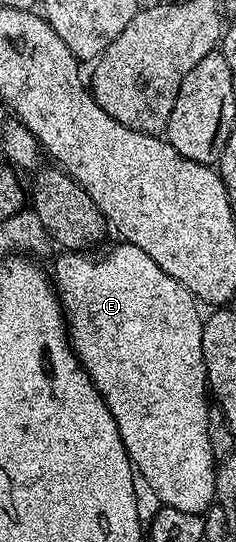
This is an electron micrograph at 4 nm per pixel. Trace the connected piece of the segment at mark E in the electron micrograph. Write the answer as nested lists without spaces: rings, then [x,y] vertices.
[[[127,243],[119,244],[120,245],[114,246],[113,249],[109,251],[109,253],[102,254],[101,257],[92,257],[96,255],[89,255],[84,251],[64,251],[61,252],[61,257],[56,261],[56,277],[54,273],[54,288],[56,291],[56,296],[60,298],[60,304],[64,311],[66,318],[66,328],[68,330],[72,351],[76,354],[76,359],[80,363],[80,368],[88,374],[88,378],[92,380],[94,387],[98,390],[98,392],[102,395],[102,399],[110,407],[110,415],[114,415],[114,423],[118,423],[118,431],[124,440],[124,446],[128,452],[128,457],[132,460],[135,472],[139,474],[139,476],[145,477],[147,479],[150,493],[153,493],[153,495],[156,496],[158,500],[160,500],[159,504],[161,506],[169,505],[178,511],[186,511],[187,513],[198,513],[203,515],[209,508],[211,508],[216,499],[215,477],[217,466],[214,464],[214,456],[212,454],[210,442],[207,439],[207,417],[210,410],[210,390],[208,388],[208,376],[206,375],[206,363],[204,362],[204,356],[202,355],[202,327],[204,326],[204,323],[202,320],[202,312],[200,313],[201,306],[198,304],[196,298],[193,297],[191,291],[188,290],[182,283],[178,283],[178,279],[174,279],[174,275],[166,275],[166,271],[162,271],[162,267],[158,267],[158,263],[154,263],[154,259],[150,259],[150,255],[146,255],[146,251],[142,251],[142,247],[134,247],[133,245]]]

